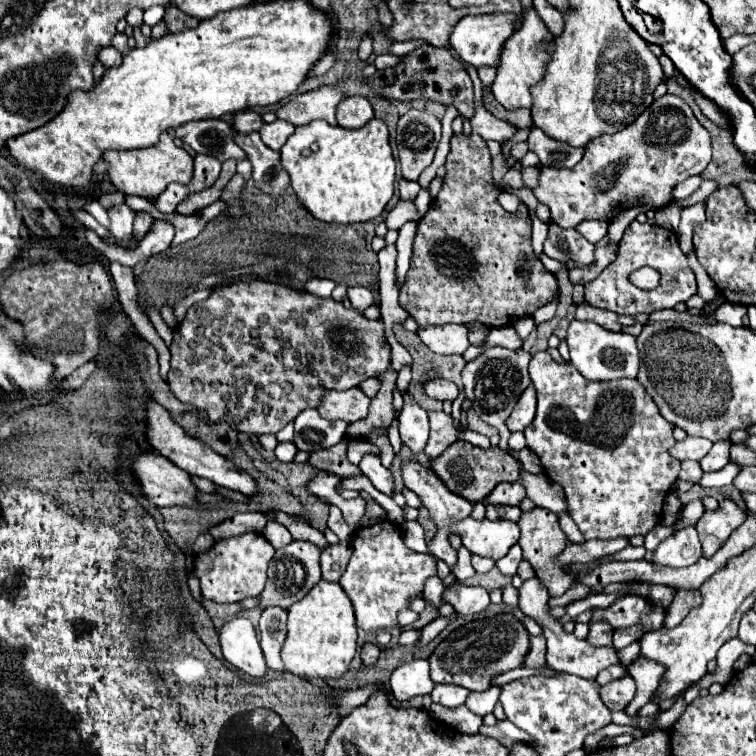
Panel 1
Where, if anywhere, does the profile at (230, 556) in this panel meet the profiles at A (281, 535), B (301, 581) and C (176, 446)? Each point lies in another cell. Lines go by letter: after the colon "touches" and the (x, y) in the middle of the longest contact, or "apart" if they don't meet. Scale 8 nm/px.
A: touches (267, 540)
B: touches (266, 572)
C: apart

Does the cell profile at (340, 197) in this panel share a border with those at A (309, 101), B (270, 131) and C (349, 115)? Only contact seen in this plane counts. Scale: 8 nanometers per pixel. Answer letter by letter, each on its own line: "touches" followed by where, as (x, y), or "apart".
A: touches (317, 119)
B: touches (287, 139)
C: touches (355, 128)

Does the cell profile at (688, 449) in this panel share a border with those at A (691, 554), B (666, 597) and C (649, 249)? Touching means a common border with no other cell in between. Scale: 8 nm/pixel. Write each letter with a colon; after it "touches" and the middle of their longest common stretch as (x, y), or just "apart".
A: apart
B: apart
C: apart

